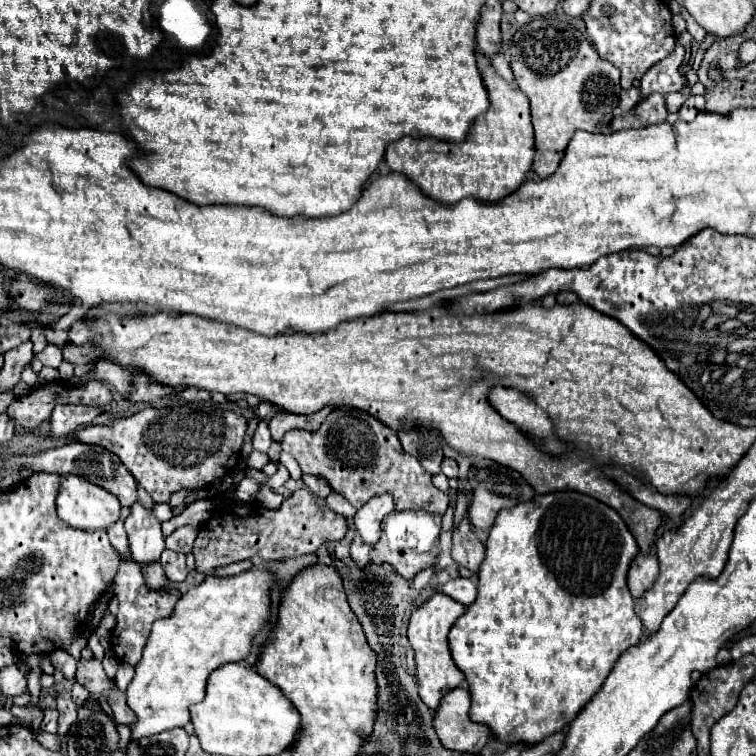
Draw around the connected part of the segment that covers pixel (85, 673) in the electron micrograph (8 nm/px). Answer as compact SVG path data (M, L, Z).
M92 659L88 663L78 661L78 671L76 671L76 681L82 683L94 697L110 697L110 691L116 689L116 681L110 679L104 669L102 663L98 659Z

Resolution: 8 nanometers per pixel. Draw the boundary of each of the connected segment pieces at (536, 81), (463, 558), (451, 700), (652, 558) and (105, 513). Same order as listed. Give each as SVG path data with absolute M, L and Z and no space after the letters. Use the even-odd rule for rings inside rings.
M540 17L530 21L528 25L524 25L522 31L514 35L510 67L514 71L518 87L530 99L534 139L536 139L536 149L538 149L538 153L534 157L532 171L540 179L546 179L558 169L562 155L564 155L574 131L584 129L590 133L604 133L608 129L608 125L614 117L614 109L618 107L620 73L612 63L598 57L596 49L588 43L588 39L576 27L572 27L566 21L558 21L558 19L556 19L556 27L554 27L554 23L546 23Z
M468 519L460 523L460 527L454 529L454 545L452 545L452 557L458 565L468 567L474 575L480 569L480 563L484 561L484 545L474 535L472 525Z
M458 687L442 697L440 707L434 713L434 727L444 747L460 753L480 753L492 733L488 725L474 723L468 717L468 711L470 693L468 689Z
M654 549L646 555L642 555L642 553L636 555L636 559L632 561L630 571L628 571L628 589L630 589L632 597L640 599L654 585L658 573L660 573L660 567L658 567L658 557L656 557Z
M64 475L62 477L56 507L58 507L58 517L64 523L68 523L70 527L84 529L84 531L110 529L114 523L120 521L120 509L122 509L118 499L114 499L112 493L108 493L106 489L102 489L102 487L82 479L82 477L76 477L76 475Z

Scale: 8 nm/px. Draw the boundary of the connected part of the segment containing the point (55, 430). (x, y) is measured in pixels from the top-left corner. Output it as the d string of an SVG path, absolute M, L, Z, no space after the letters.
M56 405L50 417L50 439L66 439L78 429L90 425L102 411L84 405Z

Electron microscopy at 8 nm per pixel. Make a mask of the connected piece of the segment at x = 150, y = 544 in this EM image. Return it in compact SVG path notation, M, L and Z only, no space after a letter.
M138 501L132 505L130 517L124 521L128 543L132 551L132 559L144 567L150 563L156 563L160 559L160 553L166 549L164 535L160 531L160 523L152 515L152 511L146 511Z

